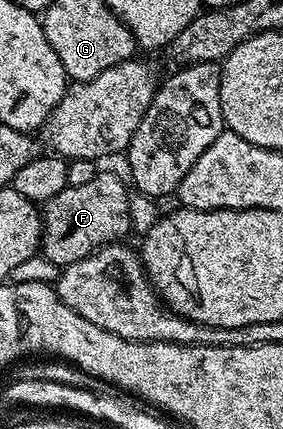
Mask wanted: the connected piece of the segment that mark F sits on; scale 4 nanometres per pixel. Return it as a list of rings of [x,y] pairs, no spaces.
[[[96,172],[89,183],[81,183],[81,187],[68,185],[53,199],[42,206],[43,239],[42,256],[60,267],[72,265],[97,252],[102,245],[113,245],[124,240],[127,232],[132,232],[130,219],[131,197],[127,189],[129,185],[115,173]]]

